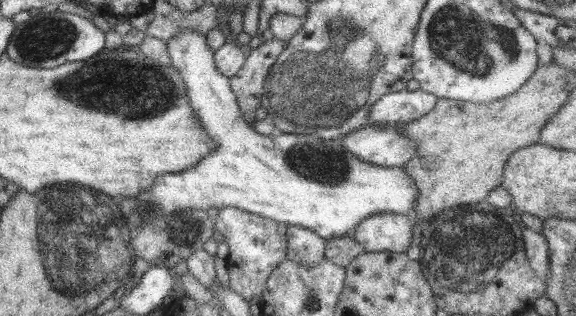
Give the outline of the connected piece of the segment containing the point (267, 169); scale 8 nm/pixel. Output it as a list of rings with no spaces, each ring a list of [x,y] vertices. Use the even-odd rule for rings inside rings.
[[[182,30],[167,42],[171,66],[177,70],[185,87],[185,100],[191,114],[200,122],[200,127],[208,139],[213,141],[212,149],[196,165],[176,173],[164,173],[154,178],[148,189],[132,198],[122,198],[118,208],[124,216],[124,223],[131,236],[133,230],[159,217],[188,209],[209,208],[220,210],[233,207],[254,213],[263,218],[287,225],[298,225],[303,229],[318,233],[324,240],[332,237],[352,237],[360,221],[372,214],[400,214],[410,216],[418,192],[414,180],[403,168],[376,166],[354,158],[342,146],[341,140],[317,140],[310,135],[275,132],[265,137],[248,126],[241,116],[237,101],[229,87],[229,80],[221,76],[214,67],[214,50],[206,46],[206,38],[198,32]]]

